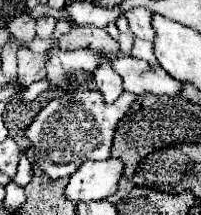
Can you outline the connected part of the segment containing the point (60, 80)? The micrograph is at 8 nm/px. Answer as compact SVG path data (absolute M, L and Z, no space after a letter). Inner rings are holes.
M52 47L48 51L46 61L46 81L50 87L64 89L70 83L84 83L92 79L96 69L102 63L102 55L92 49L76 49L76 51L62 51Z

